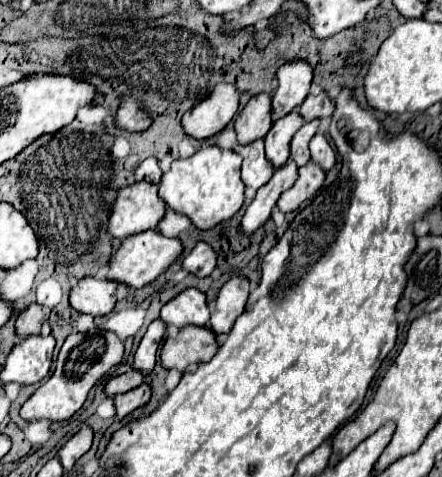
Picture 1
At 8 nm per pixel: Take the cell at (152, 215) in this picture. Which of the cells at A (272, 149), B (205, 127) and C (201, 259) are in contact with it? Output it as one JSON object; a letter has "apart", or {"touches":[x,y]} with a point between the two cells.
{"A":"apart","B":"apart","C":"apart"}

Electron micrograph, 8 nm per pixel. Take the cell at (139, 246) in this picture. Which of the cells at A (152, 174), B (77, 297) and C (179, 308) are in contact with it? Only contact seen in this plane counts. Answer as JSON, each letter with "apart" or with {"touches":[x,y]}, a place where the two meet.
{"A":"apart","B":{"touches":[112,280]},"C":"apart"}

